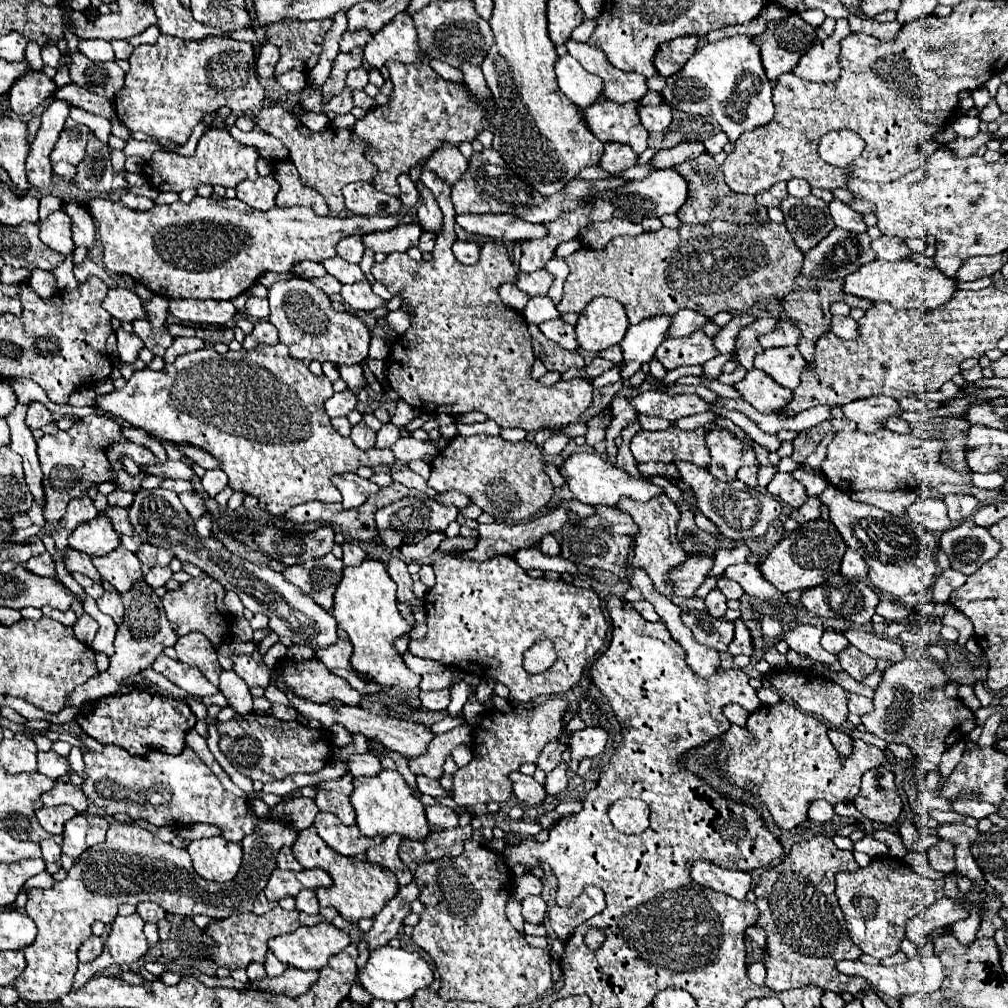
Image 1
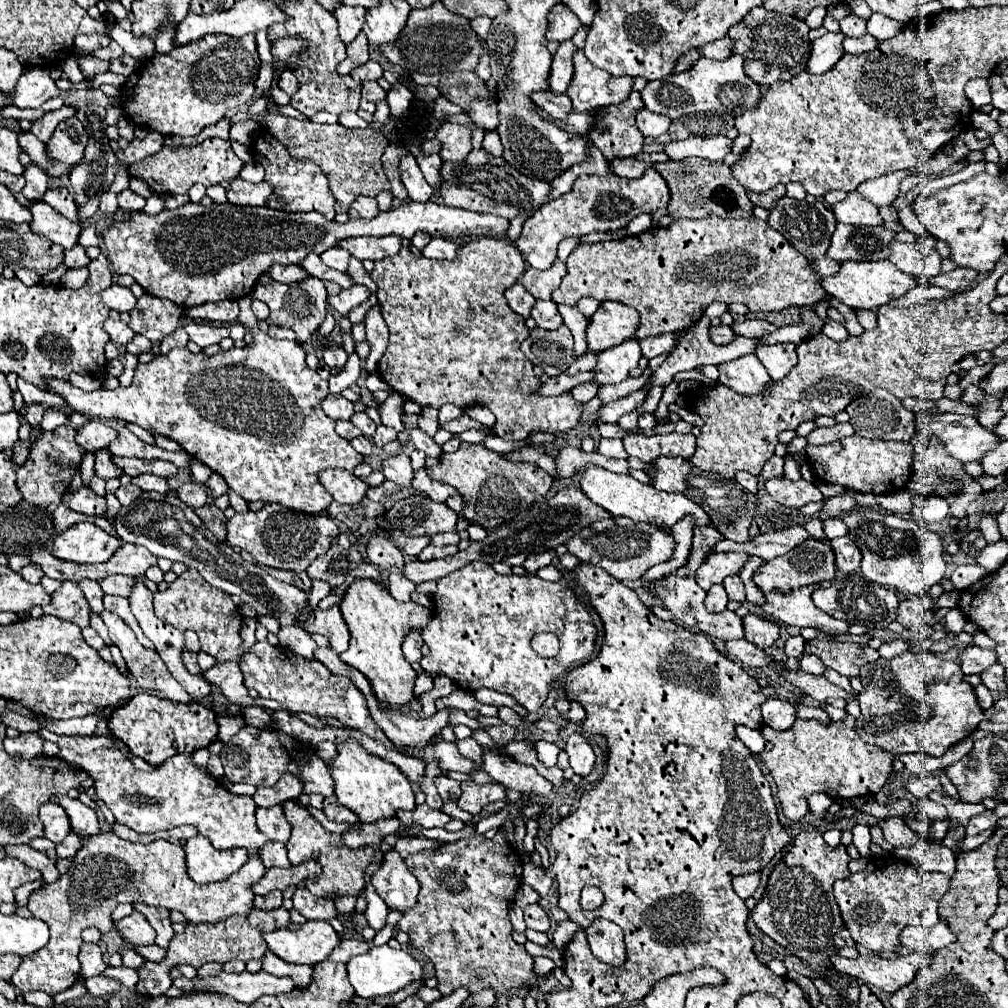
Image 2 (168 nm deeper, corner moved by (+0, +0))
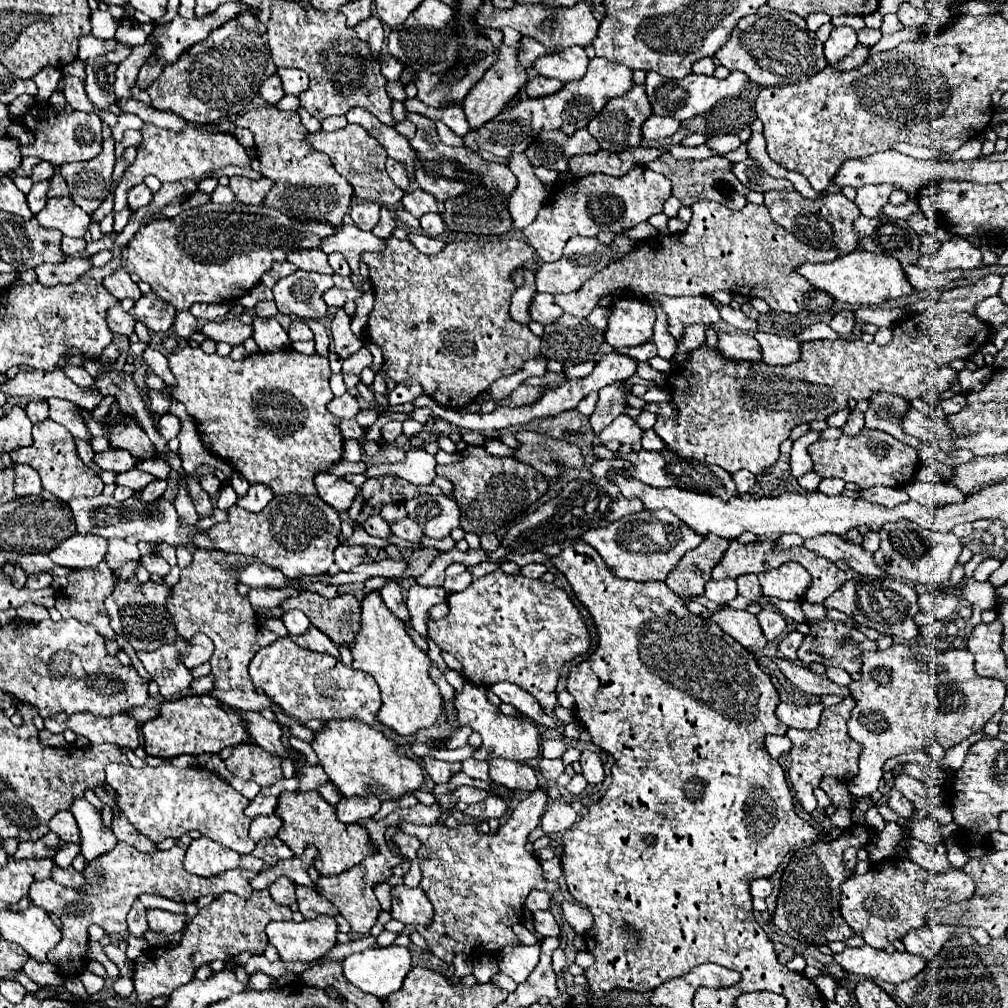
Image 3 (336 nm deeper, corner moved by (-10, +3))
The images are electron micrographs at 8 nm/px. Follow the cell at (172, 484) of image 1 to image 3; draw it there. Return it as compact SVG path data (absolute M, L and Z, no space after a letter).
M130 469L126 473L120 473L118 479L116 479L116 485L126 485L126 487L132 487L134 491L140 491L142 487L146 487L148 483L152 483L156 477L150 475L150 473L144 473L140 469Z

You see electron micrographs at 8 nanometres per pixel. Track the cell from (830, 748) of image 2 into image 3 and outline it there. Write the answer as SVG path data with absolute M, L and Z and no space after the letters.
M846 697L842 703L826 707L820 717L820 725L814 731L800 731L800 729L788 729L786 735L794 741L792 749L786 757L786 771L790 775L792 789L796 793L798 803L804 807L804 811L812 813L816 809L816 799L814 799L814 789L820 785L824 777L834 777L842 779L842 783L850 783L856 773L858 773L858 757L862 753L862 745L852 741L848 735L848 719L854 709L854 699Z

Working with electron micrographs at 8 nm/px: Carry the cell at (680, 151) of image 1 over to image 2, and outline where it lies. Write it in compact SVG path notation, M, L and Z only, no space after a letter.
M638 154L638 158L614 158L610 162L610 170L620 178L640 178L640 174L650 168L660 156L658 154Z

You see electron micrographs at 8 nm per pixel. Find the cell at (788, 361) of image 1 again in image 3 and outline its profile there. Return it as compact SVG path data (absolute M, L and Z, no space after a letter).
M756 333L754 337L762 345L762 361L768 365L790 365L800 359L800 343L796 339L772 333Z

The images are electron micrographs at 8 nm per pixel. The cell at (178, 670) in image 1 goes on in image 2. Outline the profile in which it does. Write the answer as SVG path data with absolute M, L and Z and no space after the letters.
M106 610L106 612L102 612L102 620L104 620L104 624L106 624L108 632L110 632L112 642L120 648L122 658L126 660L128 670L130 670L130 674L136 678L136 682L138 682L140 688L158 692L160 696L170 698L170 700L174 700L174 702L190 702L190 700L192 700L190 694L186 694L186 690L184 690L184 688L176 682L176 678L166 670L164 662L158 658L158 652L156 652L156 650L150 650L150 648L144 648L144 646L136 640L136 634L132 632L132 628L130 628L120 616L116 616L114 612L108 612L108 610Z

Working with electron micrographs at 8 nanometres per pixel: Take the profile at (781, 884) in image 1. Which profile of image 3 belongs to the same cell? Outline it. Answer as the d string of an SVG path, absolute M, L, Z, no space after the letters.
M853 824L844 830L844 833L852 836L852 842L848 842L848 835L842 835L836 841L820 841L814 843L814 847L800 847L790 857L780 879L778 905L772 915L774 925L790 937L812 945L850 939L854 931L848 927L840 913L840 885L850 879L850 875L854 875L854 869L846 869L844 851L848 849L848 845L857 849L864 848L872 831L874 832L874 829L868 825Z

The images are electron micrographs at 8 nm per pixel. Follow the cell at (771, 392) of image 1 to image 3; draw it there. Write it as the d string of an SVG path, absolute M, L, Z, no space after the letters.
M718 333L720 347L718 351L728 361L760 361L762 349L752 333Z

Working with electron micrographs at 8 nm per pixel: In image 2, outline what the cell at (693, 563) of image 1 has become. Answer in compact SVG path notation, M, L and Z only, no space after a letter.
M714 552L696 570L696 582L702 590L710 590L710 586L722 584L726 576L738 574L746 562L748 562L746 552L718 552L718 554Z

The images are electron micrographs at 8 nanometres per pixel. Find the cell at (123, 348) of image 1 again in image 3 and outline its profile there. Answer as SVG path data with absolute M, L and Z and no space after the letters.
M116 305L116 307L112 307L112 309L108 311L106 321L108 321L108 325L110 325L110 331L114 331L114 333L118 333L118 335L130 337L130 335L134 333L136 319L134 319L130 313L126 313L120 305Z

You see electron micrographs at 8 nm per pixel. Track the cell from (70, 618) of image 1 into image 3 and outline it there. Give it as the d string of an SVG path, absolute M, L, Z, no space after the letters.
M104 561L92 569L76 569L68 575L68 585L56 595L56 609L60 611L60 615L64 619L76 617L78 621L84 621L84 623L90 623L92 627L96 627L96 631L102 637L114 639L114 631L112 631L112 627L108 623L108 615L104 611L104 599L106 599L106 595L112 593L114 583L116 583L116 579Z

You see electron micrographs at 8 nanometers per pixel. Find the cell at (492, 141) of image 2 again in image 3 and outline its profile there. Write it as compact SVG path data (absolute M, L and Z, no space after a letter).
M522 153L510 155L508 161L512 173L518 177L518 187L514 189L508 201L508 211L512 215L514 229L524 229L532 223L538 209L546 203L546 191L544 185L532 173L530 161Z

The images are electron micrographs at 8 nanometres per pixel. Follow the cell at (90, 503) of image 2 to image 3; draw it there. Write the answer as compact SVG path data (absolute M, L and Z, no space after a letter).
M52 419L36 423L32 429L32 439L34 441L30 447L14 449L14 451L10 451L10 457L14 463L24 463L24 465L34 467L40 473L40 479L42 479L42 485L46 491L50 491L52 495L56 495L58 499L64 499L64 501L70 501L74 497L96 497L102 493L102 489L104 489L102 479L90 467L86 467L82 463L82 459L78 457L78 451L76 451L74 437L70 435L70 431L64 425L60 425Z

